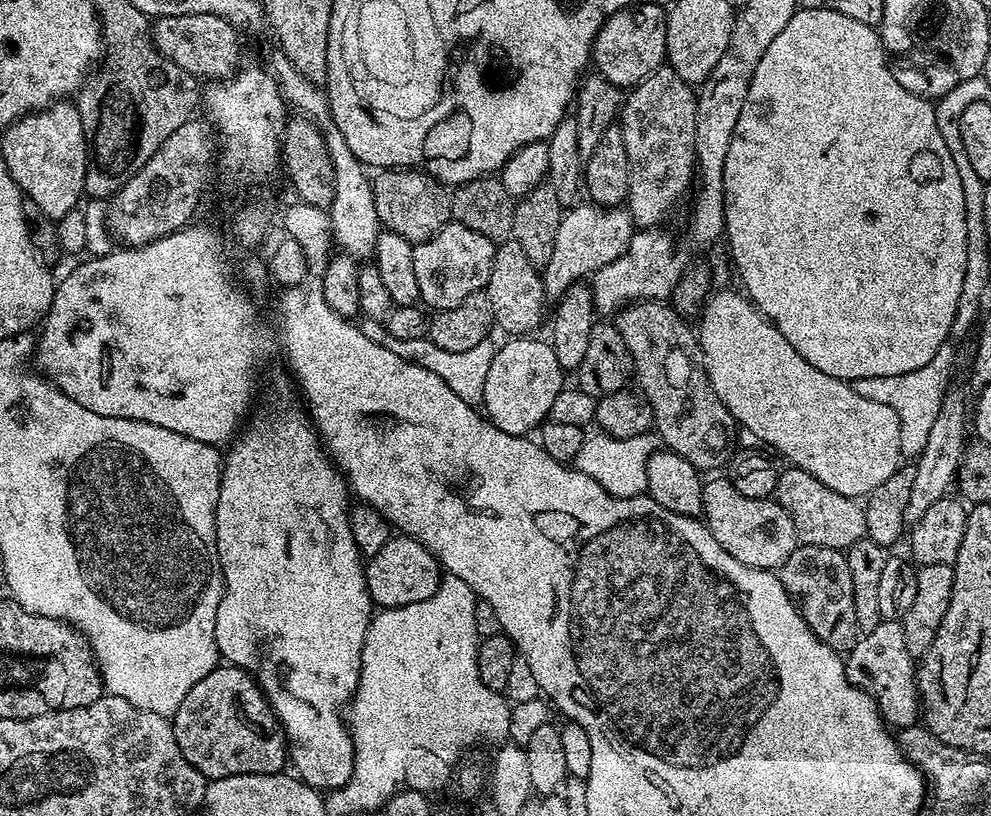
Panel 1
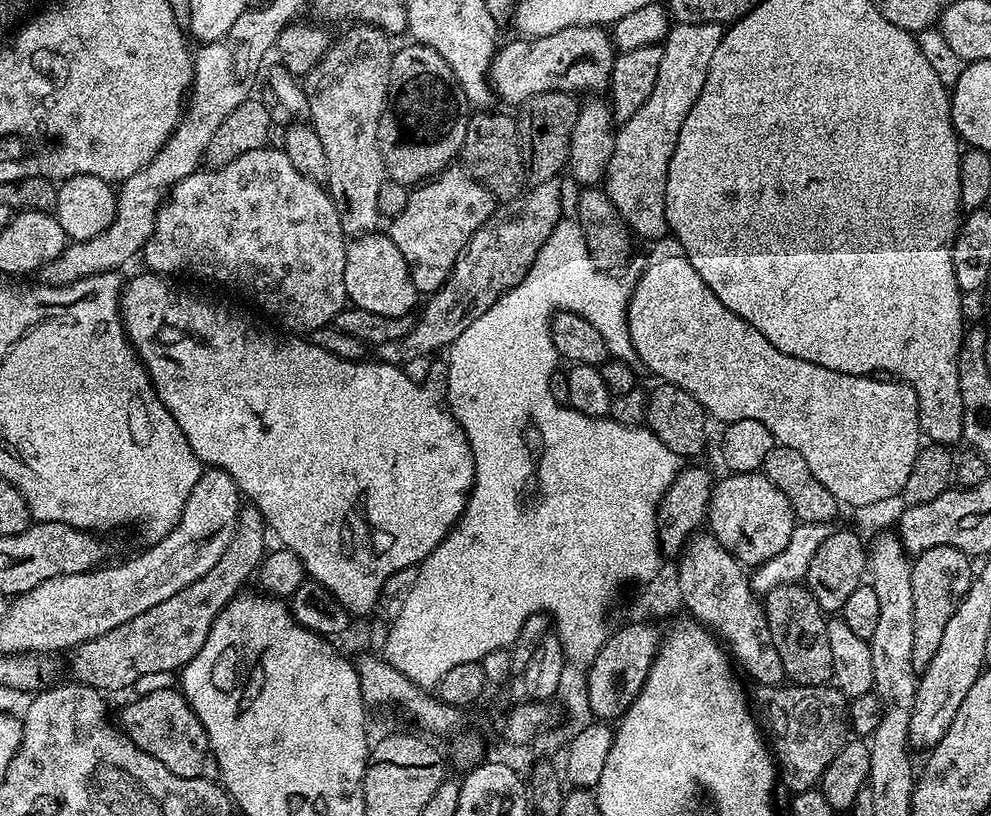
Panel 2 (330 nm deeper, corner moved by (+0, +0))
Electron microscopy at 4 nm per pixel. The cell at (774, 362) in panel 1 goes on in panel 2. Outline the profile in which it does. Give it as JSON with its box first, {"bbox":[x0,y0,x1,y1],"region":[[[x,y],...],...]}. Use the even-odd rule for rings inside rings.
{"bbox":[628,254,922,508],"region":[[[683,254],[664,256],[641,274],[628,298],[628,329],[645,369],[660,376],[656,378],[663,383],[686,390],[713,421],[721,420],[721,425],[746,418],[762,422],[777,444],[790,446],[790,450],[802,454],[814,478],[818,478],[841,505],[868,508],[903,493],[906,478],[910,478],[910,470],[922,447],[920,407],[916,392],[909,384],[875,375],[842,374],[782,354],[782,350],[766,342],[750,322],[738,318],[734,310],[726,310],[726,306],[718,302],[714,290],[702,282],[698,270],[690,266]]]}

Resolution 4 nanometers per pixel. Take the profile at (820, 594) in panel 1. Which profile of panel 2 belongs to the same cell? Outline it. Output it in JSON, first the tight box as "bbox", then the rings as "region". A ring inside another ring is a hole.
{"bbox":[763,582,832,686],"region":[[[800,582],[774,586],[774,590],[763,593],[764,617],[774,638],[774,650],[782,658],[785,677],[791,683],[818,686],[832,680],[830,658],[830,634],[826,614],[814,602],[814,594]]]}

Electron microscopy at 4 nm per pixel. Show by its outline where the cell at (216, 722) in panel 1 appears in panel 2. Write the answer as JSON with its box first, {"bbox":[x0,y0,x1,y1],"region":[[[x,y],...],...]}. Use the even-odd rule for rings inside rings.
{"bbox":[119,687,217,780],"region":[[[175,687],[154,690],[145,696],[137,695],[120,712],[119,727],[128,739],[141,750],[158,758],[166,770],[191,780],[207,780],[217,775],[216,755],[212,753],[210,738],[183,691]]]}

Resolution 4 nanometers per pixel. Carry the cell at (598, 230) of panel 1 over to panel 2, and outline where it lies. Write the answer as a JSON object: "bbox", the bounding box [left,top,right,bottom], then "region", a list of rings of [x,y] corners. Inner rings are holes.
{"bbox":[606,24,725,240],"region":[[[676,24],[669,27],[662,41],[662,66],[658,66],[658,82],[654,82],[654,91],[634,118],[619,125],[606,177],[606,191],[625,224],[644,240],[660,240],[669,235],[664,191],[670,158],[674,154],[674,146],[678,146],[682,122],[686,122],[690,106],[694,106],[694,102],[698,102],[698,94],[702,94],[702,86],[710,70],[710,58],[714,58],[714,50],[718,50],[718,42],[722,42],[725,31],[722,24]]]}

